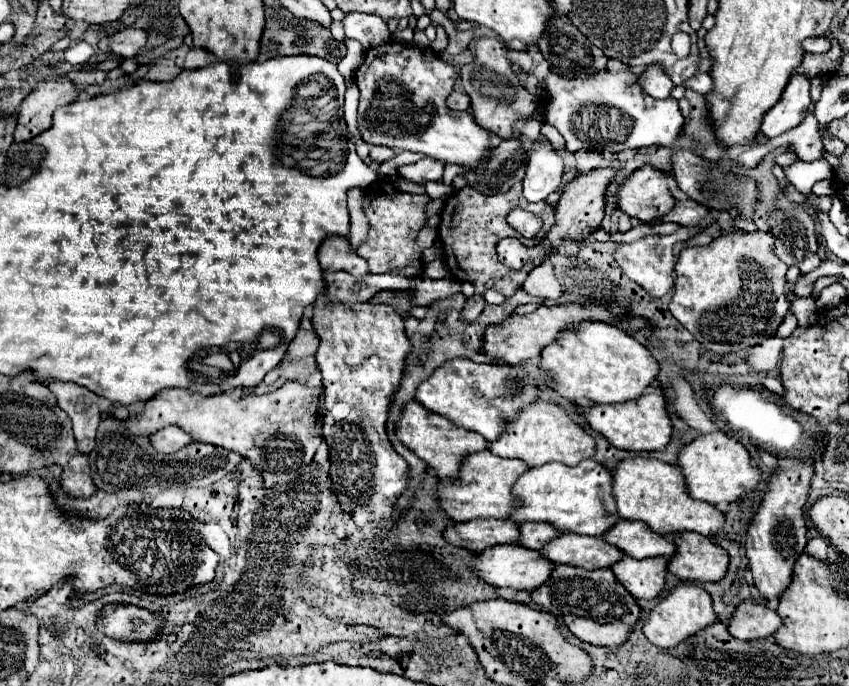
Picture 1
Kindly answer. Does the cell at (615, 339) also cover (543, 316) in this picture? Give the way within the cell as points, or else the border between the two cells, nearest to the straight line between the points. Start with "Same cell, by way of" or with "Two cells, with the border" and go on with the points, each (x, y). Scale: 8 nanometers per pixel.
Two cells, with the border (538, 358), (542, 349), (553, 343), (553, 340), (556, 340), (556, 335), (562, 329), (569, 326), (578, 326), (585, 320), (603, 321), (632, 334)

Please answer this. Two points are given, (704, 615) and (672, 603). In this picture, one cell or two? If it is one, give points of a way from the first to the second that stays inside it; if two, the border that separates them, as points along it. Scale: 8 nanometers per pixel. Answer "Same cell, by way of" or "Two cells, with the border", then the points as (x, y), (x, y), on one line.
Same cell, by way of (686, 619)

